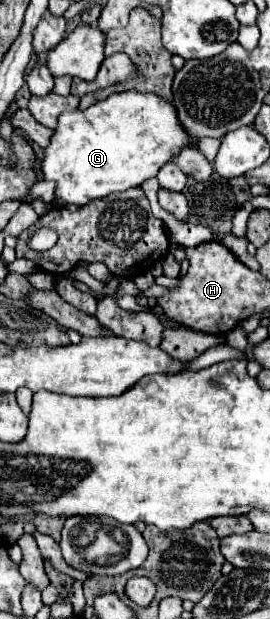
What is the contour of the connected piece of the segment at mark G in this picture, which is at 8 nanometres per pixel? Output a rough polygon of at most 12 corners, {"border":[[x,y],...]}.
{"border":[[124,91],[62,113],[42,175],[80,207],[196,147],[176,107]]}

